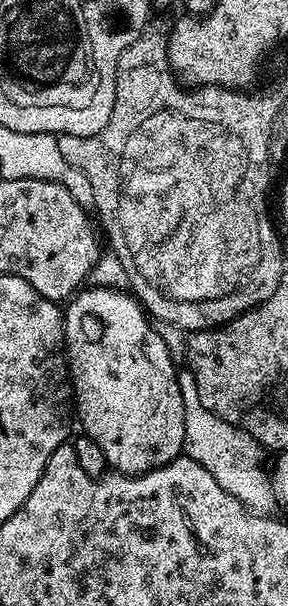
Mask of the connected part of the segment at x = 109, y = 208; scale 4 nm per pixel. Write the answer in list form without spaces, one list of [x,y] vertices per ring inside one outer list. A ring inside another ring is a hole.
[[[117,102],[108,125],[99,133],[87,138],[61,135],[56,144],[69,167],[79,169],[85,175],[86,183],[91,185],[94,212],[97,211],[118,261],[127,272],[133,273],[137,259],[129,255],[129,243],[125,243],[125,231],[121,231],[121,155],[125,155],[125,147],[129,147],[129,126],[121,124],[125,115],[126,105]]]

